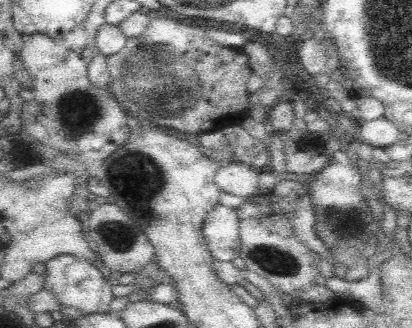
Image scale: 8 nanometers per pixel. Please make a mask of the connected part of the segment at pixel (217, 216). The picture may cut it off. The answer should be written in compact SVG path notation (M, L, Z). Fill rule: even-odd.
M221 204L215 205L205 217L203 234L215 261L229 262L238 258L241 250L239 221L236 208Z

